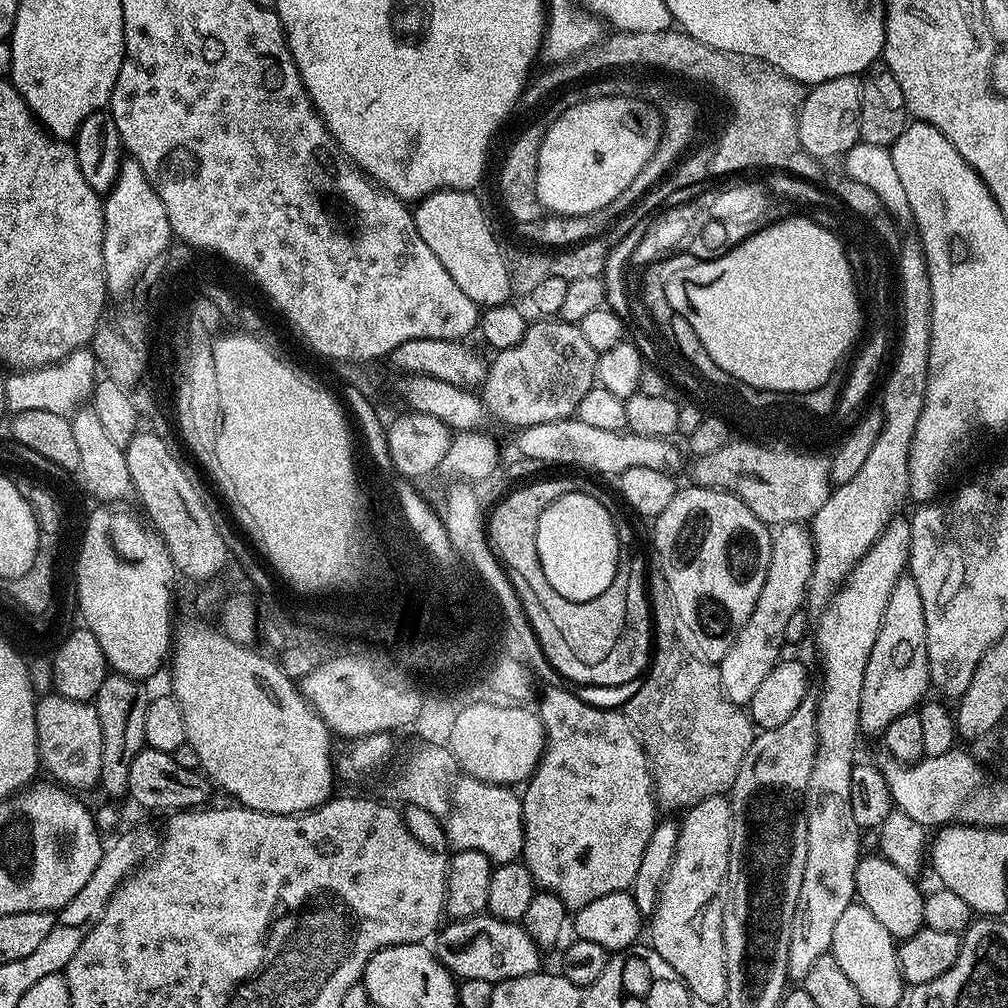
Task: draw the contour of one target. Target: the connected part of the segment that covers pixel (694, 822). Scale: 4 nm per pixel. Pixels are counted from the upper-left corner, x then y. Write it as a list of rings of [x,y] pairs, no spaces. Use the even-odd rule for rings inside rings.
[[[727,795],[711,796],[687,809],[680,824],[680,838],[676,857],[670,866],[656,911],[650,917],[652,940],[650,947],[666,962],[670,962],[672,976],[681,980],[689,993],[704,1004],[724,1004],[726,998],[726,946],[724,945],[724,909],[730,896],[728,867],[732,841],[732,806]]]

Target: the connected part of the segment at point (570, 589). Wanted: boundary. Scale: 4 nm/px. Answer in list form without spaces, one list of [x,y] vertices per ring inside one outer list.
[[[565,491],[538,518],[538,534],[536,535],[536,556],[540,559],[542,570],[546,574],[546,582],[562,594],[567,600],[593,600],[614,582],[616,569],[620,567],[620,538],[616,535],[616,527],[612,521],[613,513],[609,512],[603,499],[591,496],[588,492]]]

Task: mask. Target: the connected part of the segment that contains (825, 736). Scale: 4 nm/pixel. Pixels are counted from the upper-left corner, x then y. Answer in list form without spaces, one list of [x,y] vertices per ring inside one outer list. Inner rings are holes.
[[[893,518],[884,529],[883,534],[876,540],[874,546],[870,546],[868,553],[860,559],[854,566],[854,570],[843,584],[841,584],[836,595],[828,602],[828,607],[819,613],[820,621],[815,621],[814,636],[816,632],[816,648],[820,651],[820,660],[824,663],[824,693],[818,696],[816,706],[816,733],[818,734],[819,746],[816,748],[816,757],[814,758],[814,770],[810,772],[810,786],[804,795],[804,817],[806,818],[806,870],[802,874],[802,890],[798,890],[798,906],[794,910],[794,926],[790,930],[790,958],[788,959],[788,979],[792,982],[804,982],[811,968],[823,956],[829,955],[832,939],[834,938],[834,925],[837,924],[840,915],[846,911],[846,906],[850,906],[857,899],[856,895],[856,867],[862,855],[860,849],[860,836],[862,830],[858,822],[854,822],[854,809],[850,807],[850,774],[852,767],[858,763],[856,756],[856,739],[862,736],[860,731],[860,699],[862,698],[862,682],[866,678],[866,662],[870,662],[870,650],[874,650],[874,642],[878,638],[878,630],[882,626],[882,614],[886,610],[886,602],[890,602],[890,590],[900,581],[901,576],[905,575],[908,567],[908,547],[910,546],[910,523],[907,519],[899,520]]]

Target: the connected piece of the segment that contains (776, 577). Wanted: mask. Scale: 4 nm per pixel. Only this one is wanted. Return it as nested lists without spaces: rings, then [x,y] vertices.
[[[807,523],[782,524],[775,529],[769,570],[756,609],[737,635],[732,649],[718,663],[722,690],[730,702],[741,706],[751,705],[766,674],[770,674],[770,670],[774,670],[774,666],[780,663],[780,651],[786,648],[786,625],[795,612],[805,607],[815,557],[814,542]]]

